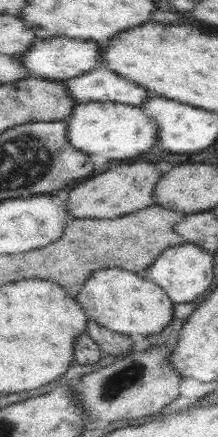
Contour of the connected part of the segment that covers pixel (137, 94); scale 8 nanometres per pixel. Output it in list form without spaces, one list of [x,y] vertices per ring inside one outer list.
[[[99,67],[89,73],[66,80],[78,102],[117,102],[142,107],[152,95],[137,82],[129,81],[109,68]]]

